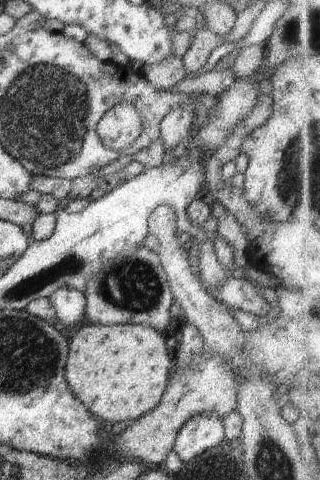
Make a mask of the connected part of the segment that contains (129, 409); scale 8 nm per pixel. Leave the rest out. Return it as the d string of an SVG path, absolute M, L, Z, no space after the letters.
M85 322L84 325L73 335L73 337L67 343L67 361L65 370L65 379L67 380L70 390L74 393L74 396L85 405L90 414L93 414L99 419L103 425L121 423L121 421L135 421L146 413L153 411L156 405L159 405L160 399L163 397L163 392L168 385L169 368L171 367L171 359L167 352L167 345L165 344L165 337L163 333L158 332L151 326L143 324L113 324L106 326L103 324L91 324Z

